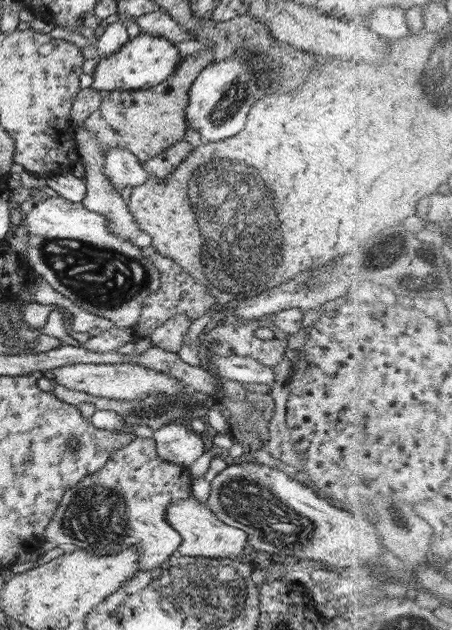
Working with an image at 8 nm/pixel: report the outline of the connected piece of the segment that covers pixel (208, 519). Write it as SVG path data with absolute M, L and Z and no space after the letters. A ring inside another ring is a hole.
M192 496L169 504L165 510L165 521L181 537L177 549L179 555L191 557L226 557L229 560L241 558L242 550L246 544L245 532L220 522L204 504L199 504Z

